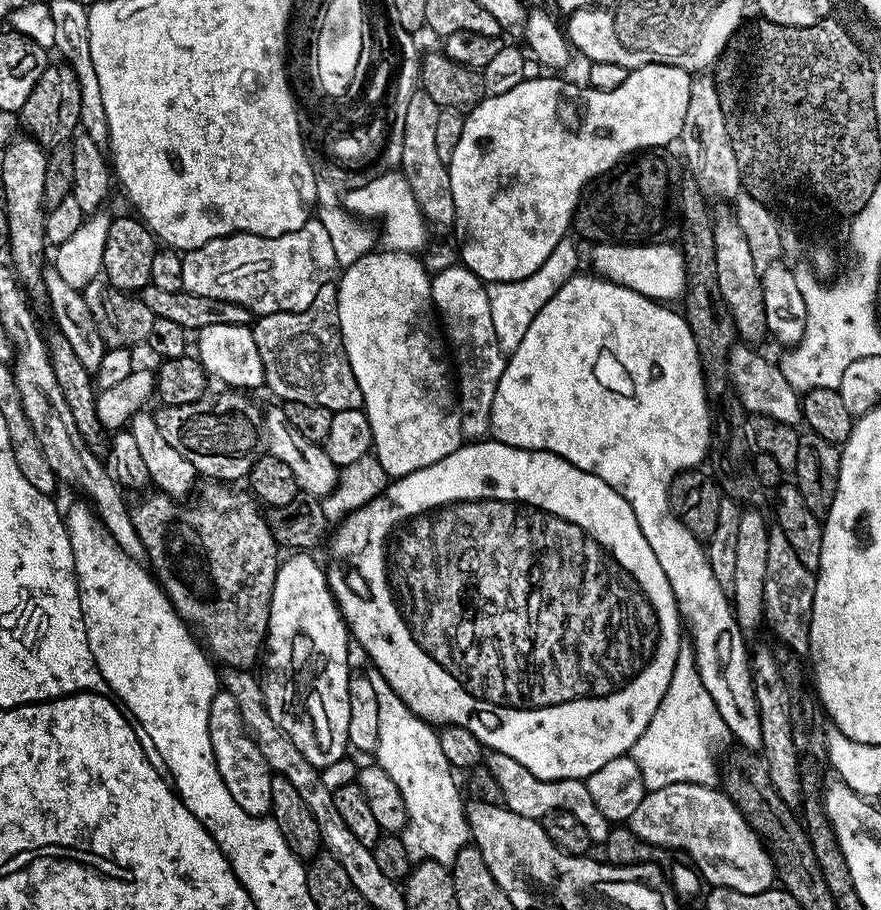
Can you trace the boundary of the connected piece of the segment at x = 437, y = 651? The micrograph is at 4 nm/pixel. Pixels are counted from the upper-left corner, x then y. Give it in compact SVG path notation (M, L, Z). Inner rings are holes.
M494 438L465 443L458 450L454 450L454 454L450 454L446 458L442 458L422 470L414 470L410 474L393 479L380 495L374 497L364 507L357 509L343 521L342 526L335 529L334 539L331 544L332 569L329 567L326 572L328 587L331 588L333 596L336 597L336 605L339 606L340 615L344 617L344 622L348 625L351 639L355 643L357 640L364 647L365 654L372 659L371 667L380 672L382 678L386 678L386 682L394 690L394 694L398 694L398 698L402 698L402 702L406 702L406 706L413 714L427 721L428 724L432 726L457 724L459 728L468 728L470 734L474 734L480 739L485 749L501 752L510 758L514 758L514 762L518 762L526 770L530 770L530 774L534 774L540 780L587 781L588 776L594 774L594 770L602 770L602 766L606 766L606 762L610 762L619 756L629 755L634 742L638 742L638 738L646 730L650 718L654 718L654 714L670 686L670 678L674 674L674 666L682 643L682 637L680 637L680 632L682 636L680 611L676 608L676 595L672 593L670 582L666 578L662 566L658 566L658 558L654 554L654 550L650 550L650 542L646 542L646 538L634 518L634 510L626 502L626 498L622 498L622 494L614 491L602 478L578 470L578 466L566 462L552 452L531 452L528 448L506 446ZM364 532L368 532L368 552L384 552L384 556L388 556L388 552L392 552L392 584L396 584L396 592L356 592L356 584L364 584L361 576L356 576L356 552L360 552L360 548L364 548L364 544L360 544L360 540L364 540ZM436 568L440 568L438 574L466 574L466 576L464 578L448 578L446 576L446 578L438 578L438 582L436 582L434 576L428 578L428 574L434 574Z

